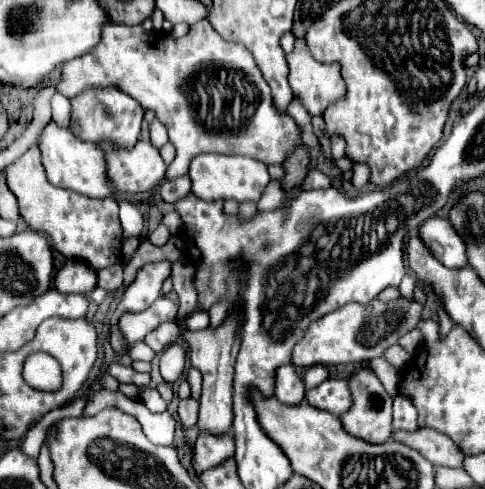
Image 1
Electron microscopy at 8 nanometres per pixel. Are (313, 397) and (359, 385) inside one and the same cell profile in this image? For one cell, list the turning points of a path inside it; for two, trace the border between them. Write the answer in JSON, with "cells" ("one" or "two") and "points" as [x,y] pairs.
{"cells":"two","points":[[340,417],[344,415],[345,412],[348,412],[349,408],[351,408],[352,406],[352,396],[348,387],[348,378]]}

